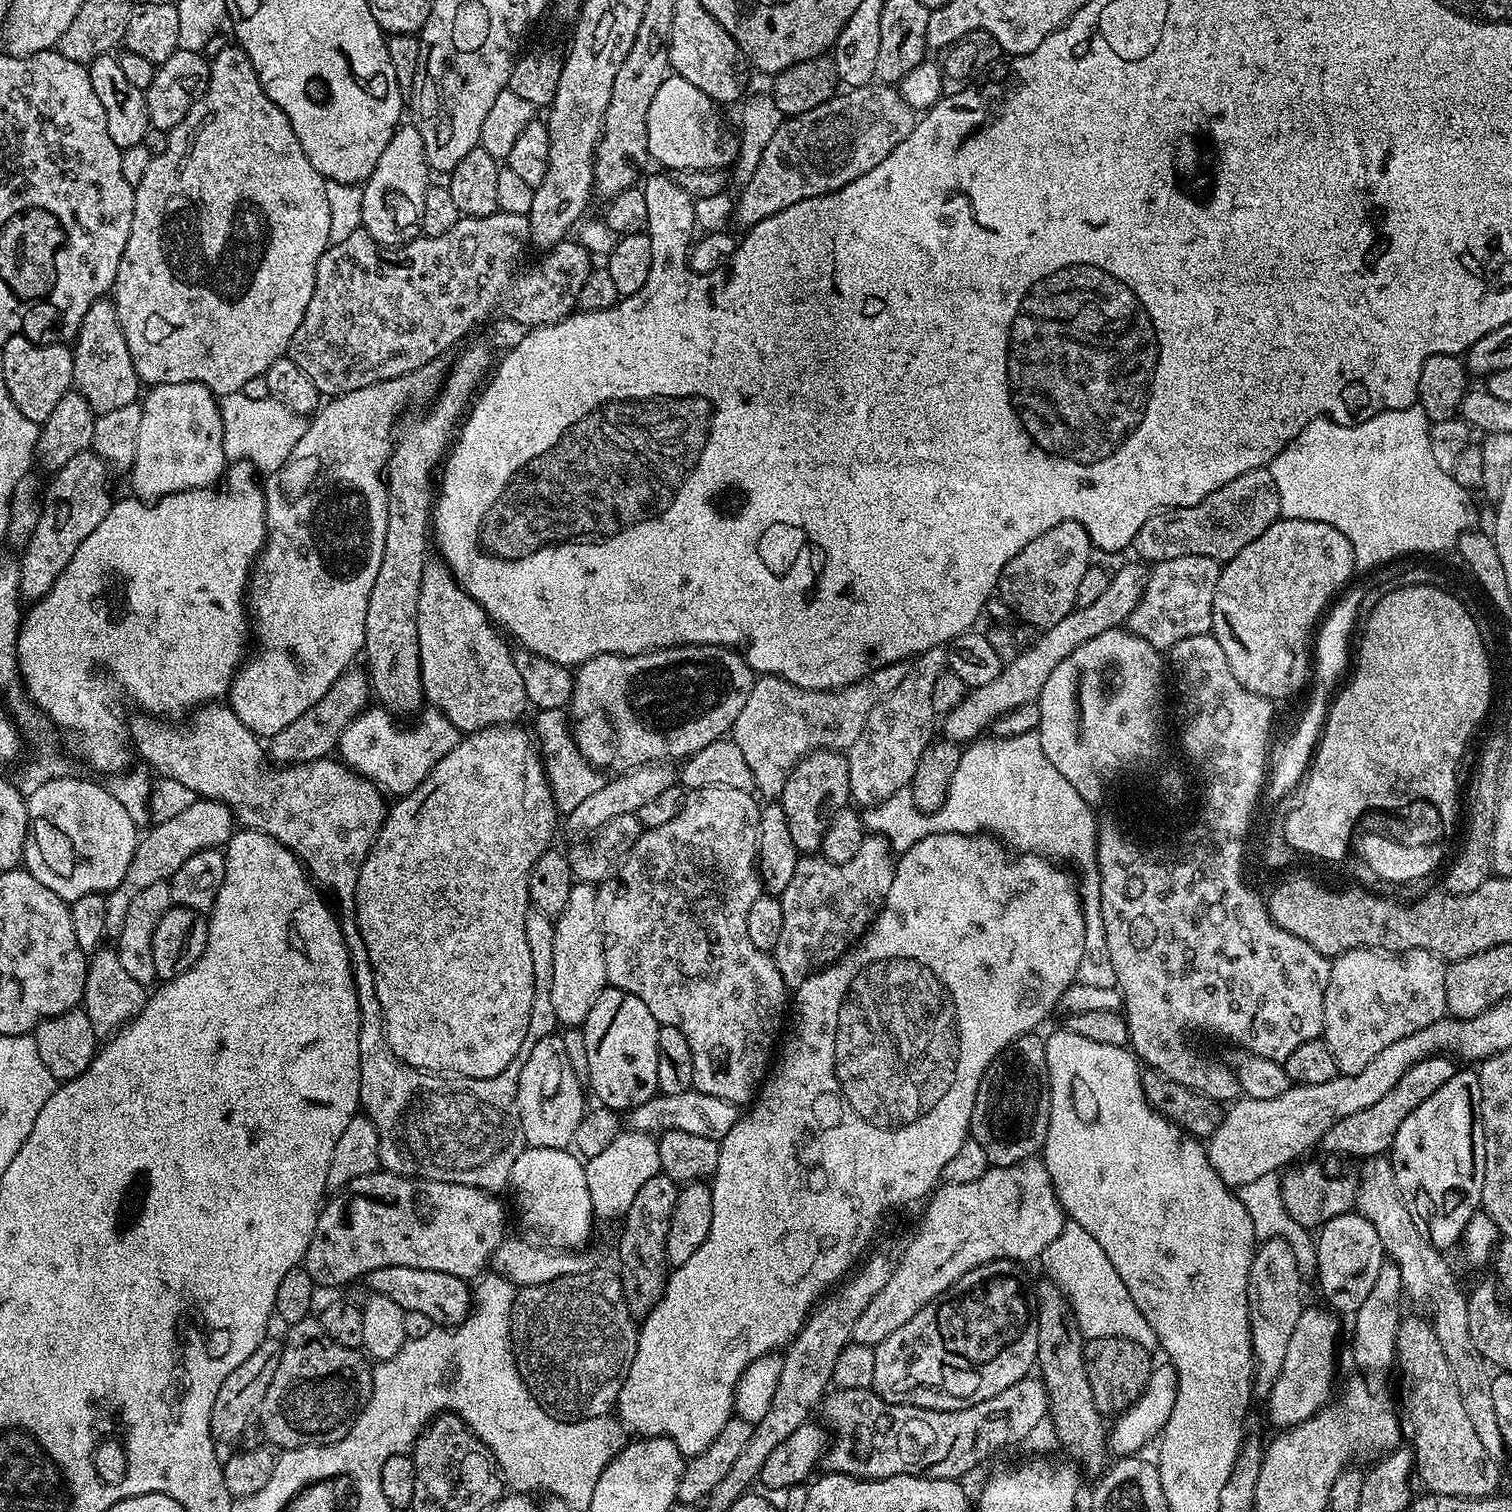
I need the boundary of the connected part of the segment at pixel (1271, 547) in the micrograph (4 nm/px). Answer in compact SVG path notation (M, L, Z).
M1276 520L1250 546L1227 561L1220 569L1218 590L1214 590L1211 635L1226 653L1234 678L1246 690L1273 702L1294 695L1305 683L1304 688L1310 680L1310 641L1314 629L1330 601L1352 580L1352 572L1356 571L1350 538L1326 522L1309 520Z

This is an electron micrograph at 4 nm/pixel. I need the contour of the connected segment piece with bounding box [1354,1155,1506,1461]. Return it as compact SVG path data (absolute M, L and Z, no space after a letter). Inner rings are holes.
M1387 1155L1369 1156L1363 1164L1364 1169L1358 1173L1359 1188L1355 1211L1365 1216L1378 1230L1378 1238L1382 1238L1387 1259L1396 1264L1402 1274L1405 1293L1428 1307L1427 1315L1430 1317L1432 1329L1442 1346L1442 1354L1446 1354L1446 1362L1450 1362L1450 1370L1457 1382L1458 1394L1462 1394L1462 1406L1466 1406L1466 1415L1474 1426L1474 1434L1478 1434L1482 1446L1486 1446L1486 1454L1499 1461L1506 1441L1502 1430L1498 1430L1498 1414L1494 1414L1493 1373L1482 1349L1474 1346L1474 1340L1470 1338L1465 1293L1460 1293L1452 1268L1444 1261L1445 1253L1435 1248L1422 1234L1422 1230L1414 1226L1410 1210L1406 1210L1406 1202L1402 1202L1391 1159Z

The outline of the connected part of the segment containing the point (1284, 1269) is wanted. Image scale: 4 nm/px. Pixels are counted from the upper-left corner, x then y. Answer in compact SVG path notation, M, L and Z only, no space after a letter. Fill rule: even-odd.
M1265 1239L1252 1257L1248 1279L1248 1313L1250 1314L1250 1342L1254 1365L1254 1388L1257 1393L1267 1394L1278 1378L1282 1366L1289 1363L1288 1351L1293 1351L1294 1341L1301 1327L1300 1285L1302 1279L1294 1253L1286 1241Z

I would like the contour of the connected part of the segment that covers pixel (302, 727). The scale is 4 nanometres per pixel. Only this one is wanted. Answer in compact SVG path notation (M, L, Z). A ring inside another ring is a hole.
M356 671L343 672L334 686L330 686L330 690L326 690L326 694L322 694L322 698L318 698L318 702L314 702L314 706L310 706L306 714L302 714L302 718L294 718L294 722L290 722L286 730L278 730L278 734L270 737L270 756L277 760L277 765L308 764L311 760L323 760L331 753L328 752L331 748L333 751L339 745L340 735L346 730L346 726L369 707L368 696L370 698L373 695L368 672Z

